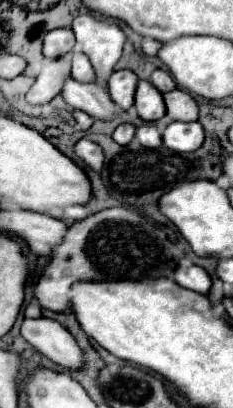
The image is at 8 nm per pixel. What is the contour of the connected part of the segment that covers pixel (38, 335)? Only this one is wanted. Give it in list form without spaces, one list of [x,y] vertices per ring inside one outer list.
[[[23,319],[21,337],[57,365],[77,369],[85,363],[83,351],[73,335],[53,319]]]

